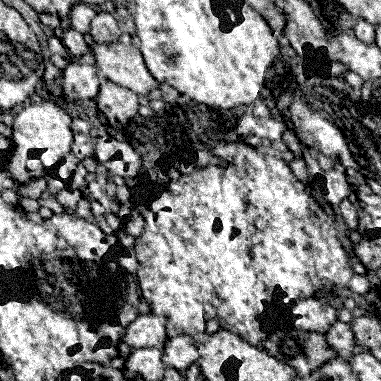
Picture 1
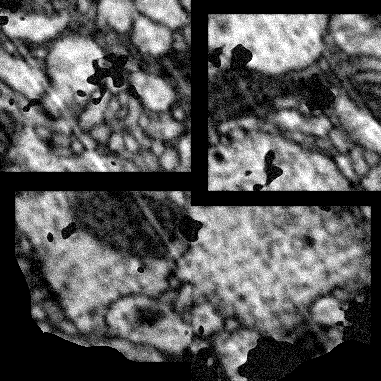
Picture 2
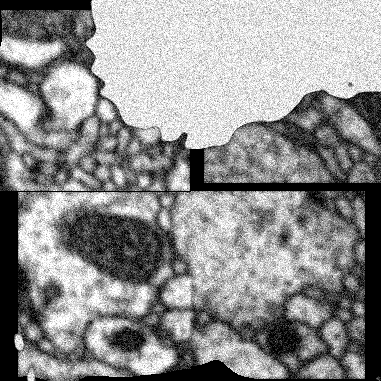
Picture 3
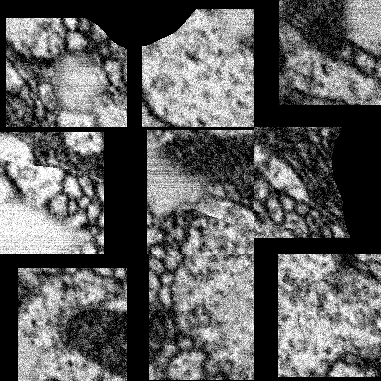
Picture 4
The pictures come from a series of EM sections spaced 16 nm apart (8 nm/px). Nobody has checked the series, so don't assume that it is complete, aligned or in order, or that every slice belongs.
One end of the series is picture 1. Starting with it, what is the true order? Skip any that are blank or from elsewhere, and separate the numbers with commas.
1, 2, 3, 4

